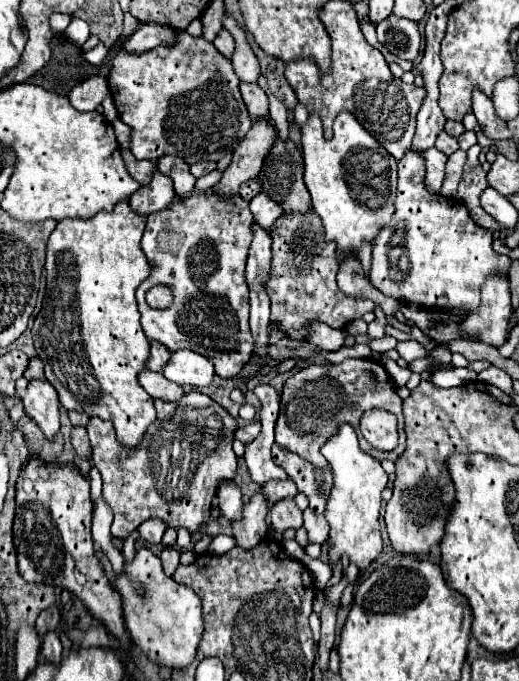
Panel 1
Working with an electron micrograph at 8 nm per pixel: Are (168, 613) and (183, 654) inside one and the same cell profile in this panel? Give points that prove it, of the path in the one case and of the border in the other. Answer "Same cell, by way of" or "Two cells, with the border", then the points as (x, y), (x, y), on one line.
Same cell, by way of (170, 649)

